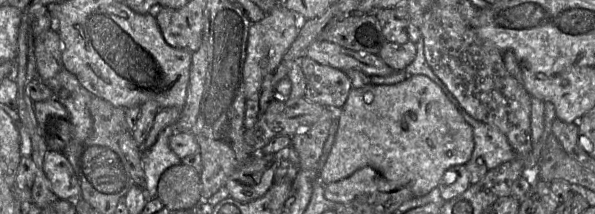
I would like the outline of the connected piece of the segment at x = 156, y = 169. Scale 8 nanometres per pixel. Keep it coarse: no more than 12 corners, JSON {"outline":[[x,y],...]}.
{"outline":[[166,127],[155,144],[142,152],[146,175],[144,195],[157,197],[165,170],[181,164]]}

